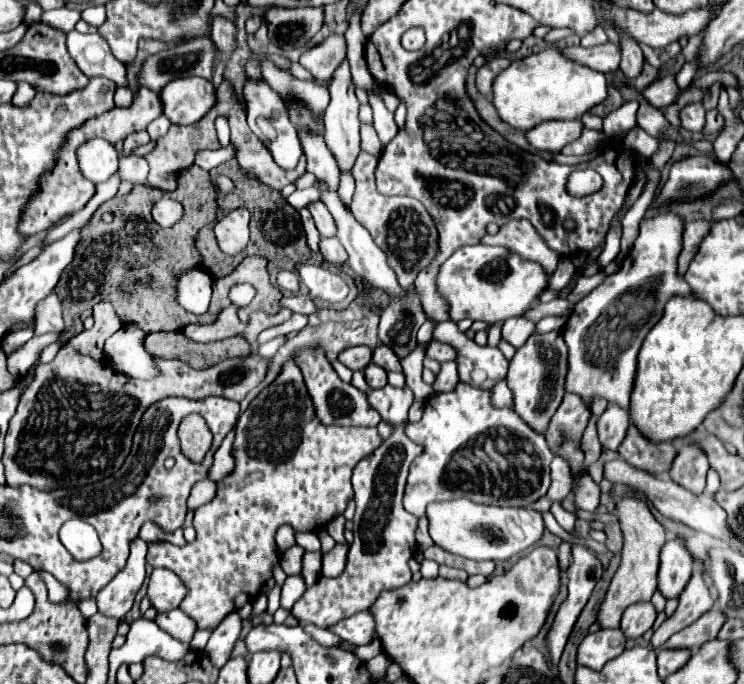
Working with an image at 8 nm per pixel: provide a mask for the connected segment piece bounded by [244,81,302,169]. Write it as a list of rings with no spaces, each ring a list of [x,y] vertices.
[[[246,81],[244,85],[244,95],[248,101],[248,127],[260,137],[260,141],[270,149],[274,161],[282,167],[282,169],[294,169],[294,165],[298,163],[298,159],[302,157],[302,147],[300,147],[300,139],[296,135],[296,129],[292,127],[288,113],[286,113],[286,105],[282,103],[280,95],[268,85],[268,83],[256,83],[256,81]]]

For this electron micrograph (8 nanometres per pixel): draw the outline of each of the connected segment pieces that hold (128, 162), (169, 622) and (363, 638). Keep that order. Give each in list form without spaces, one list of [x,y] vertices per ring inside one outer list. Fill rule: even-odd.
[[[130,155],[130,157],[122,157],[120,159],[120,177],[124,181],[132,181],[132,183],[144,183],[148,177],[148,161],[140,155]]]
[[[172,609],[168,613],[158,613],[156,619],[160,629],[164,629],[174,639],[192,639],[196,633],[196,621],[188,617],[182,609]]]
[[[364,611],[364,613],[352,615],[344,621],[338,621],[328,631],[332,631],[334,635],[338,635],[342,641],[346,641],[350,645],[368,645],[372,641],[374,627],[376,625],[372,621],[372,613]]]

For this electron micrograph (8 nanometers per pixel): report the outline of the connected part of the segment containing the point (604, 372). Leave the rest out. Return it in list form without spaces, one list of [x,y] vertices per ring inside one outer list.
[[[656,211],[650,219],[642,219],[640,235],[620,271],[604,277],[594,291],[574,305],[570,319],[562,327],[570,365],[566,391],[578,393],[588,403],[592,397],[604,397],[628,409],[638,367],[636,357],[646,333],[660,321],[664,305],[672,297],[692,295],[688,283],[676,273],[680,241],[682,219],[678,215]]]

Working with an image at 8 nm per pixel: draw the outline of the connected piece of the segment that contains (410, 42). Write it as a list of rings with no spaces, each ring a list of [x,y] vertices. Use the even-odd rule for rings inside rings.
[[[410,29],[402,35],[402,47],[408,51],[416,51],[424,45],[424,31],[422,29]]]

